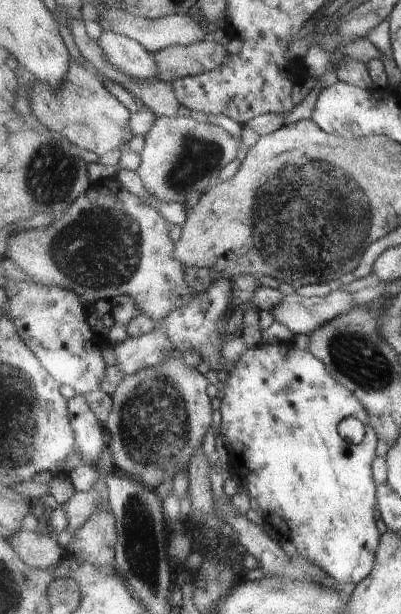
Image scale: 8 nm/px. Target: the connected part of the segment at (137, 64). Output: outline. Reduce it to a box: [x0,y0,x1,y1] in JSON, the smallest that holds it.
[99,30,157,79]

